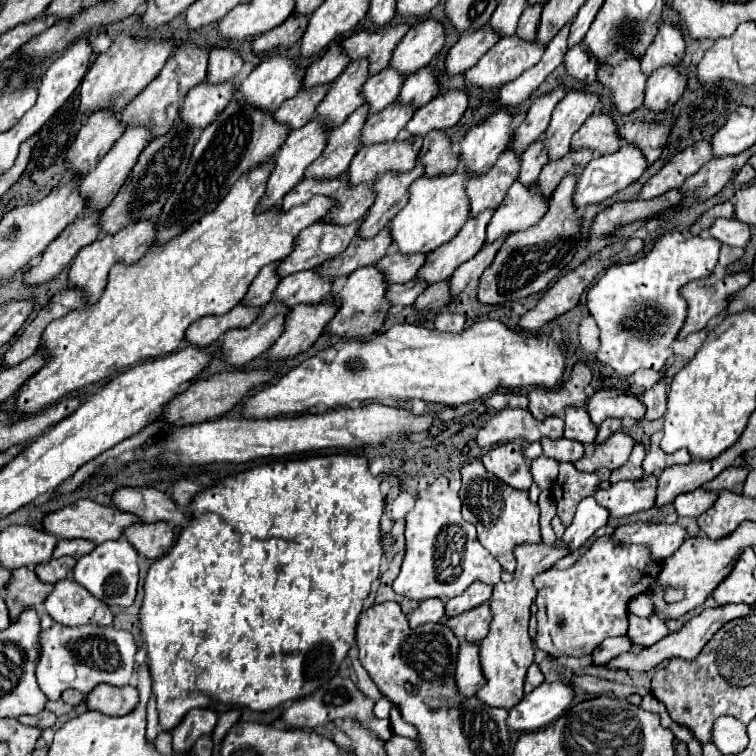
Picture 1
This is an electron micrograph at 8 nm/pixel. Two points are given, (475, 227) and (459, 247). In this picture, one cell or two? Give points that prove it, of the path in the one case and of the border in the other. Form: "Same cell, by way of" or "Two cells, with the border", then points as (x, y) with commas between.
Same cell, by way of (465, 236)

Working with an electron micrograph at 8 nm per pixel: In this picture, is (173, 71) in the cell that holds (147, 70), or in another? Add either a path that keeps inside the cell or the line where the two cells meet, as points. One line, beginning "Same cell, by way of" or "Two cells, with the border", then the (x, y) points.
Two cells, with the border (118, 116), (158, 76), (160, 70), (164, 68), (166, 62), (173, 55), (174, 50)

